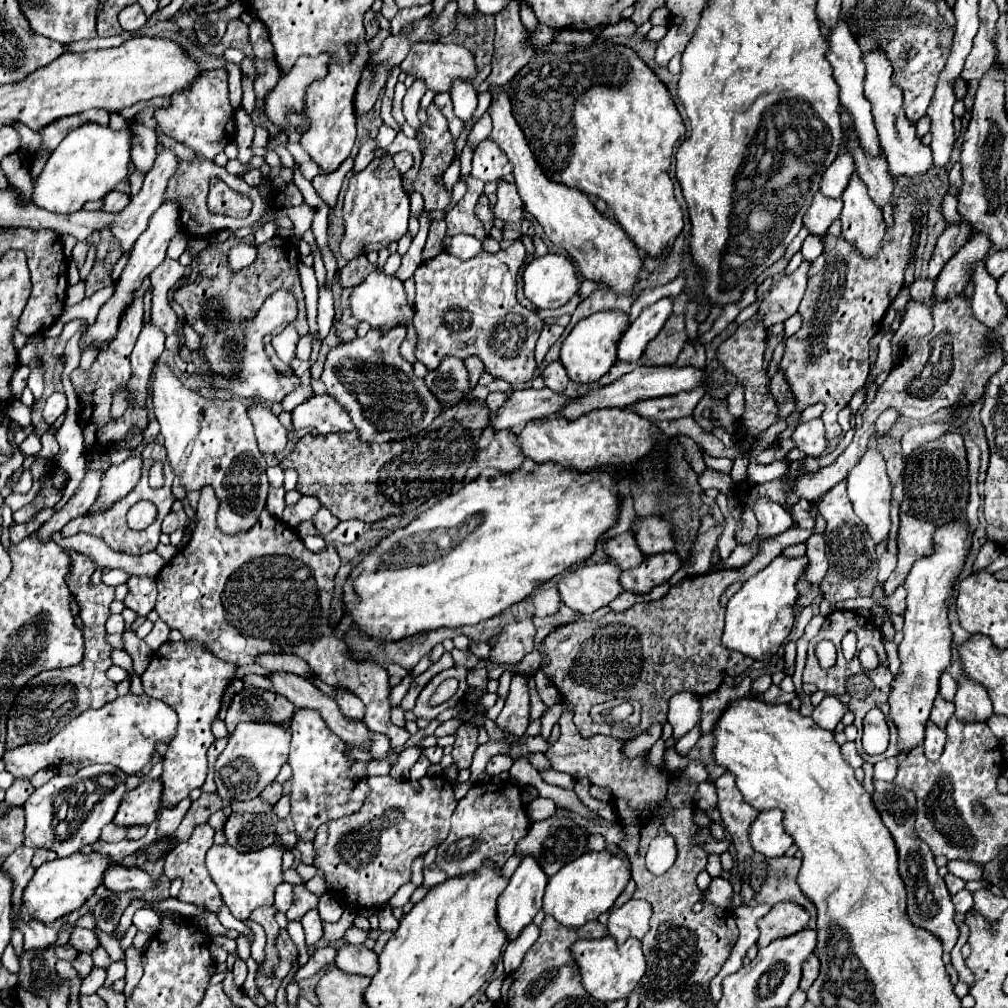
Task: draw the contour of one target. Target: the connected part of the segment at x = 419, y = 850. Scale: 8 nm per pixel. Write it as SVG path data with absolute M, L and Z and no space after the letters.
M370 776L368 778L368 796L362 808L354 814L348 814L338 820L328 820L322 824L314 838L314 868L324 872L324 880L328 890L332 890L344 904L348 906L382 906L386 904L394 892L410 882L410 864L416 856L426 854L434 844L440 844L450 830L450 816L456 808L456 800L452 796L452 784L438 776L424 776L420 780L422 790L414 792L408 782L394 780L392 776Z

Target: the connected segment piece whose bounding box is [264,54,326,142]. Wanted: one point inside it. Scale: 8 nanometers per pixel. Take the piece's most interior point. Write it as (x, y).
(291, 87)

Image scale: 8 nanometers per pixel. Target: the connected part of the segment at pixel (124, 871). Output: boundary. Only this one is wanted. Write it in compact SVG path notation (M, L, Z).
M110 866L110 870L104 874L104 884L108 890L156 890L158 882L152 880L148 872L142 868L126 868L126 866Z

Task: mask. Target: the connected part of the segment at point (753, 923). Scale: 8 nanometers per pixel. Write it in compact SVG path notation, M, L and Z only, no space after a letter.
M746 904L746 906L740 906L734 912L740 936L738 936L738 940L736 940L736 944L732 948L730 958L726 960L726 964L722 966L722 970L716 974L716 978L710 982L710 992L712 992L714 1002L718 1002L720 996L722 996L722 980L742 966L742 958L746 956L746 950L752 944L756 944L756 940L758 940L758 920L768 910L770 910L768 904Z

